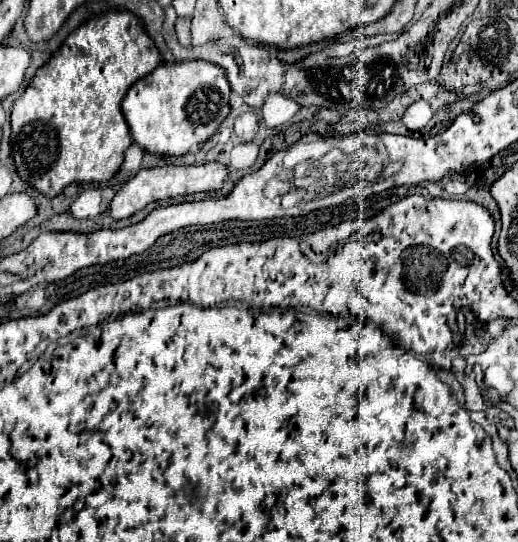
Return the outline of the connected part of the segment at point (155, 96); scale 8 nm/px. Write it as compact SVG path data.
M183 61L183 63L163 63L147 77L139 79L123 99L123 115L131 129L133 141L149 153L155 155L175 155L181 157L189 153L193 145L205 143L229 115L229 83L225 71L207 61Z

